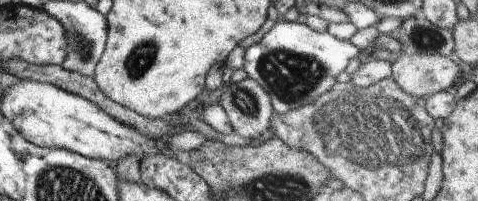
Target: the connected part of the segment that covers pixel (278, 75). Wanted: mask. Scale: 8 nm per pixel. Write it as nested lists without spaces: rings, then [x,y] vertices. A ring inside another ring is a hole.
[[[279,19],[256,44],[244,50],[241,69],[250,80],[265,89],[274,114],[286,114],[316,102],[326,94],[339,73],[352,58],[360,54],[359,48],[346,39],[338,39],[328,31],[316,32],[304,23],[283,22]]]

